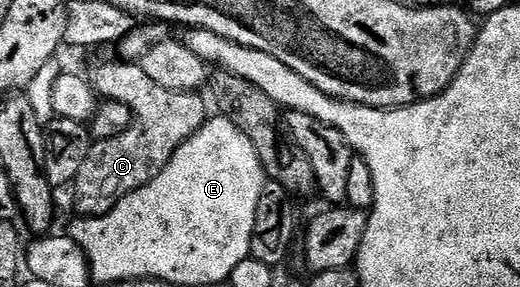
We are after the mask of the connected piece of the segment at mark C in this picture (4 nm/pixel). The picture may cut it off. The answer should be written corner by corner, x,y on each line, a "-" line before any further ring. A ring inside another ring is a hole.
134,61
102,63
88,72
88,80
103,100
123,103
130,107
132,122
120,137
91,142
88,157
72,184
74,207
79,216
99,219
106,215
128,193
148,185
172,161
172,153
184,145
203,125
208,112
201,94
193,91
173,91
156,85
148,73

